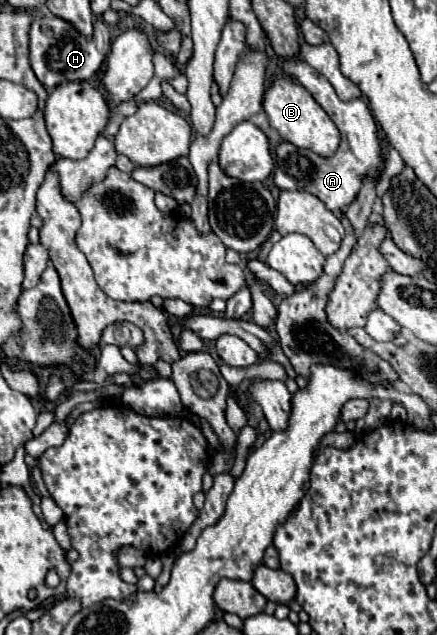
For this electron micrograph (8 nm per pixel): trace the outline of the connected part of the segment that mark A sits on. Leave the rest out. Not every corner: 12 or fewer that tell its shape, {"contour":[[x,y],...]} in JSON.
{"contour":[[304,59],[282,69],[342,133],[330,159],[276,145],[274,185],[308,191],[332,213],[384,167],[364,99],[342,101]]}

